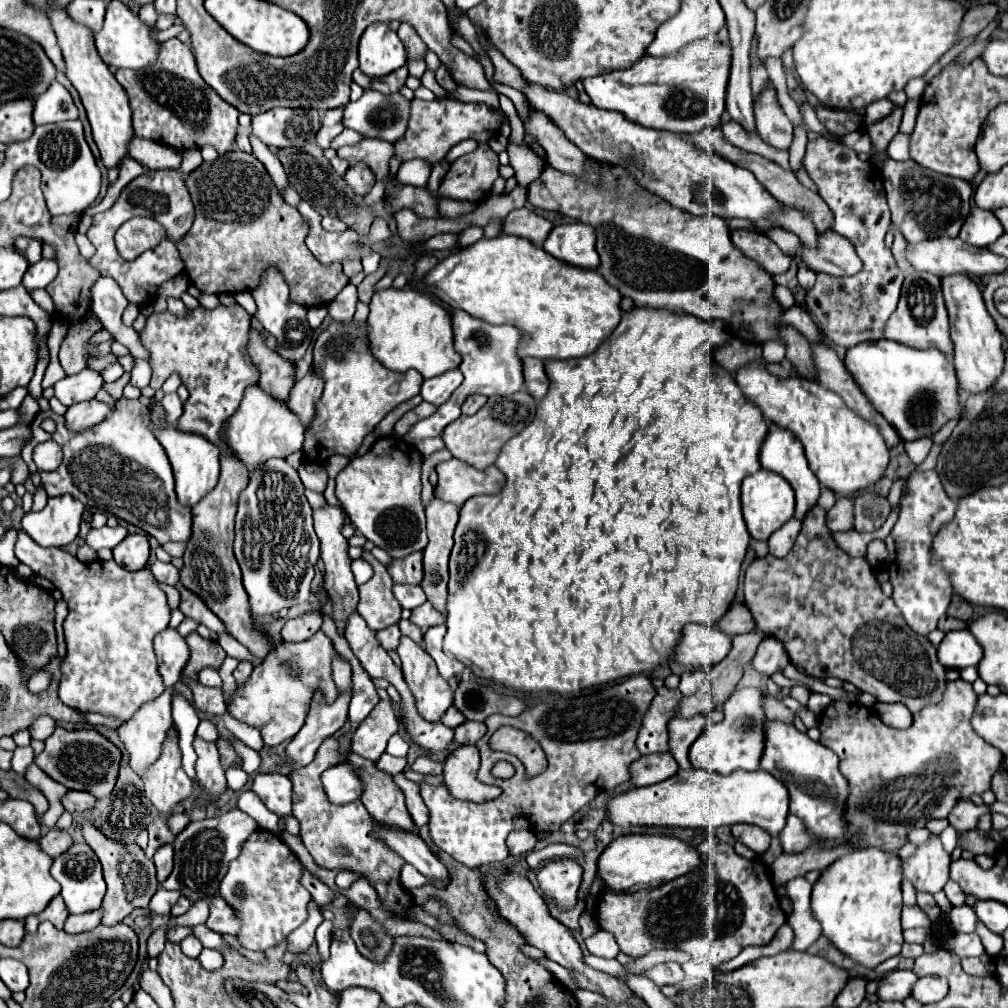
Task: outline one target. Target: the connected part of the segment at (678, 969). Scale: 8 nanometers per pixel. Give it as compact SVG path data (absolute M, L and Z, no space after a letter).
M664 962L654 966L652 970L646 972L646 976L656 982L658 986L666 986L666 984L680 984L684 980L684 970L678 962Z

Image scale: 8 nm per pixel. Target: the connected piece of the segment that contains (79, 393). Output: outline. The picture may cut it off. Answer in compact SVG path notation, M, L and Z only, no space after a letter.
M86 368L80 374L74 376L66 376L64 380L54 384L56 390L56 398L64 404L64 406L72 406L76 402L86 402L92 400L96 396L96 392L102 388L104 380L98 372Z

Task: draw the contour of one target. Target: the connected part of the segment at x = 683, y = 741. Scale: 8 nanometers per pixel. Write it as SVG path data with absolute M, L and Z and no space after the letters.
M704 714L692 718L672 718L668 724L670 730L670 752L682 770L692 768L688 760L688 748L698 738L698 734L708 726L708 718Z

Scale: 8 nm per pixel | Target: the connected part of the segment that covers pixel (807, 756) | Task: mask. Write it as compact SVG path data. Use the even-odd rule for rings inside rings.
M766 720L760 768L770 772L788 788L790 812L804 820L806 830L812 836L822 840L838 840L844 834L846 822L842 818L842 812L848 796L848 782L840 774L838 756L832 750L828 750L820 742L810 740L792 724L780 720Z

